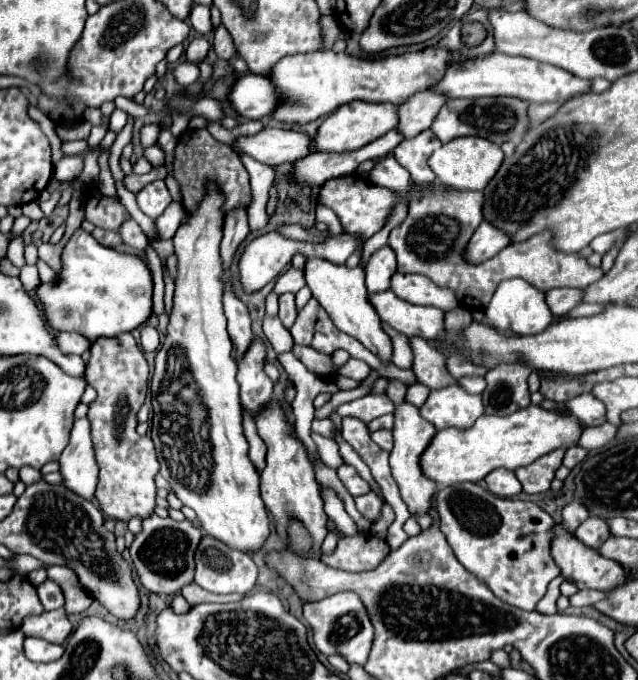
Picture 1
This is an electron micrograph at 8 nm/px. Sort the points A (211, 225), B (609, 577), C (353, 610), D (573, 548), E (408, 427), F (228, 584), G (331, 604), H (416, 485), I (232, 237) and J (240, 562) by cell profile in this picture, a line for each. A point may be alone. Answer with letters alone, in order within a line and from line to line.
A
B D
C G
E H
F J
I

